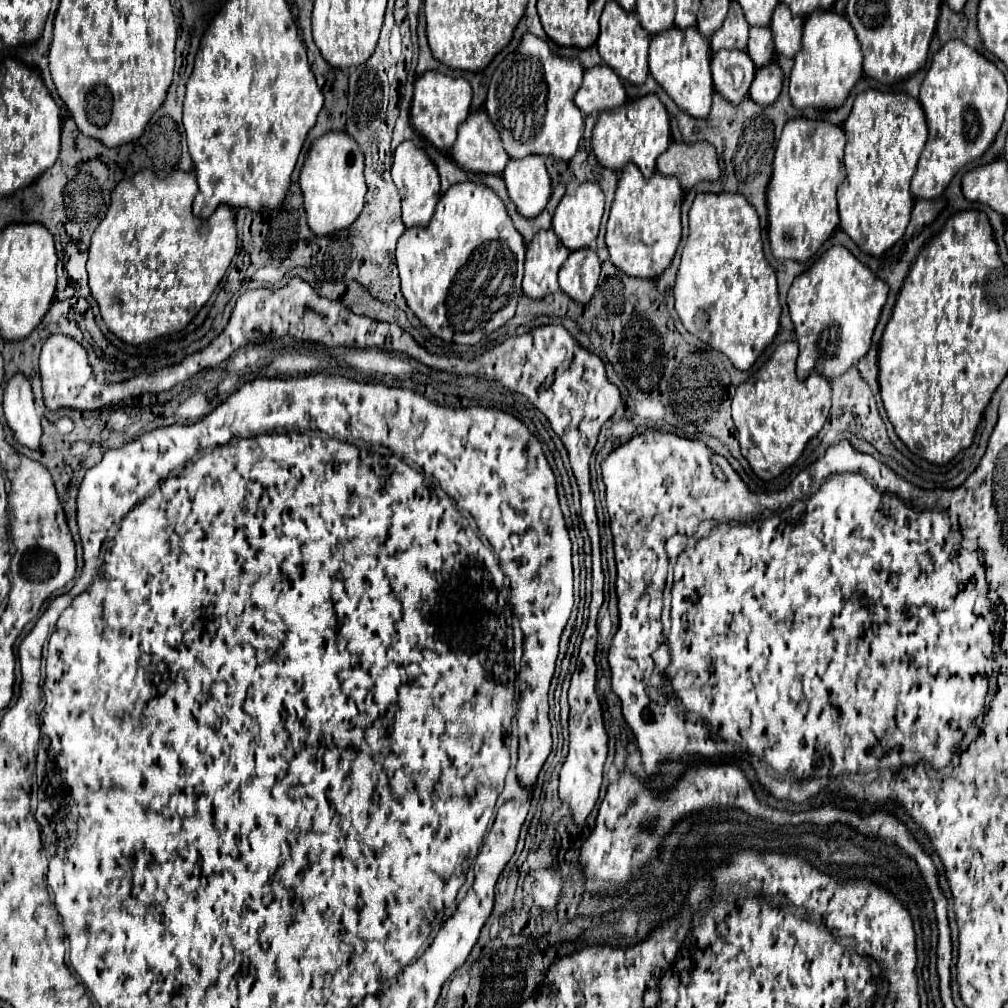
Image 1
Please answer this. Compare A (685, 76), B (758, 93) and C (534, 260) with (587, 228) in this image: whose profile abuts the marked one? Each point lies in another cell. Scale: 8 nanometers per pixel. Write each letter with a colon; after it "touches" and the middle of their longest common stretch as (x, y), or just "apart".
A: apart
B: apart
C: touches (561, 240)

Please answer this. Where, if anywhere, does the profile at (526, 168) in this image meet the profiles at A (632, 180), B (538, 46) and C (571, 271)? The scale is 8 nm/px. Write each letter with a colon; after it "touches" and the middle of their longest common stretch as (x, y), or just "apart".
A: apart
B: touches (529, 155)
C: apart

